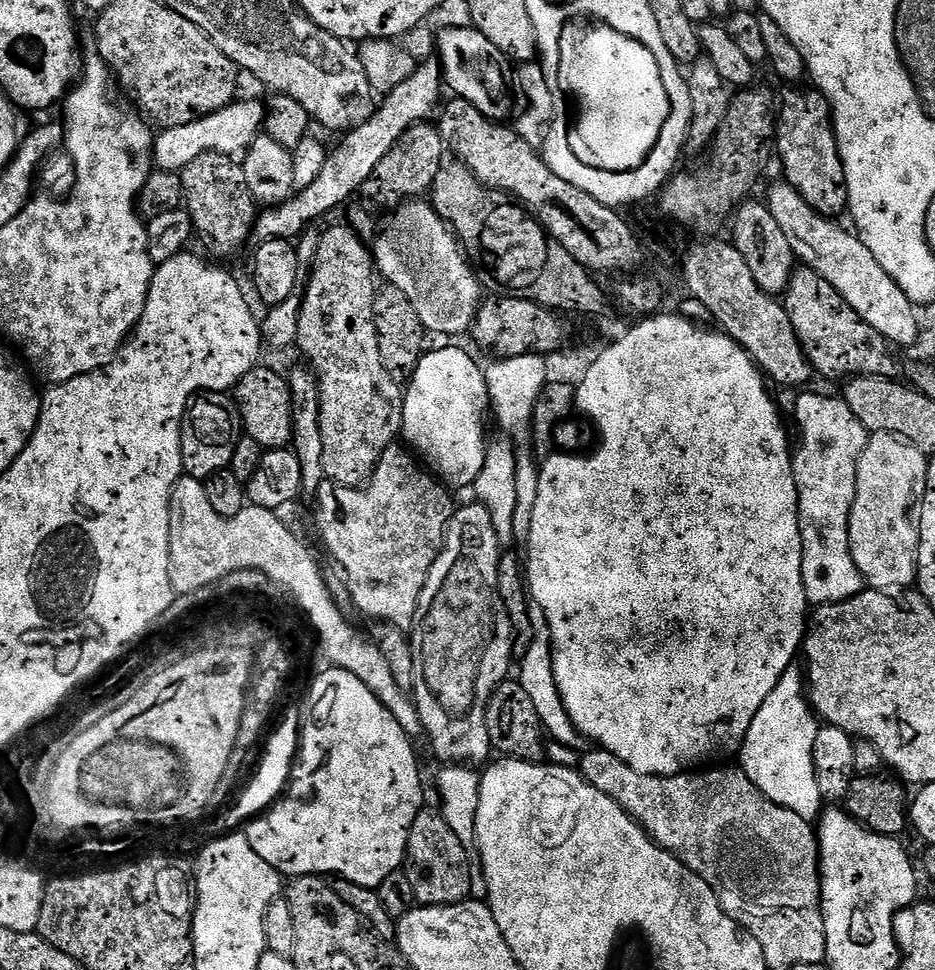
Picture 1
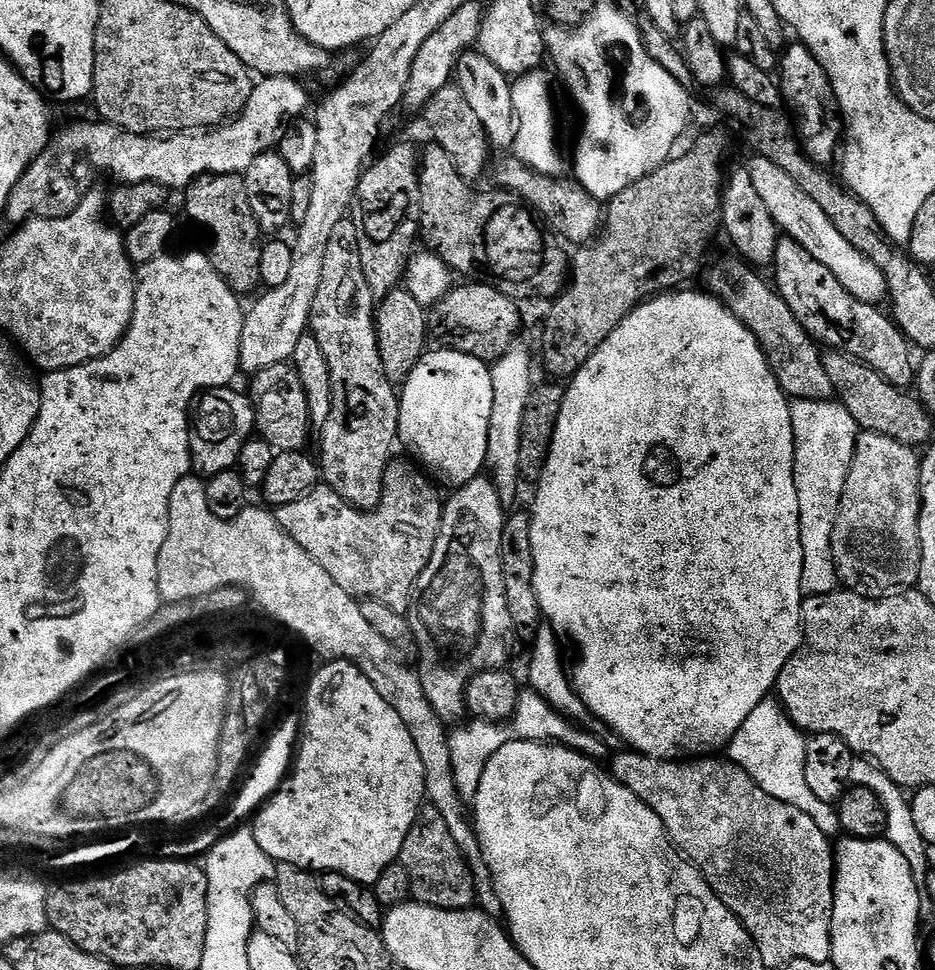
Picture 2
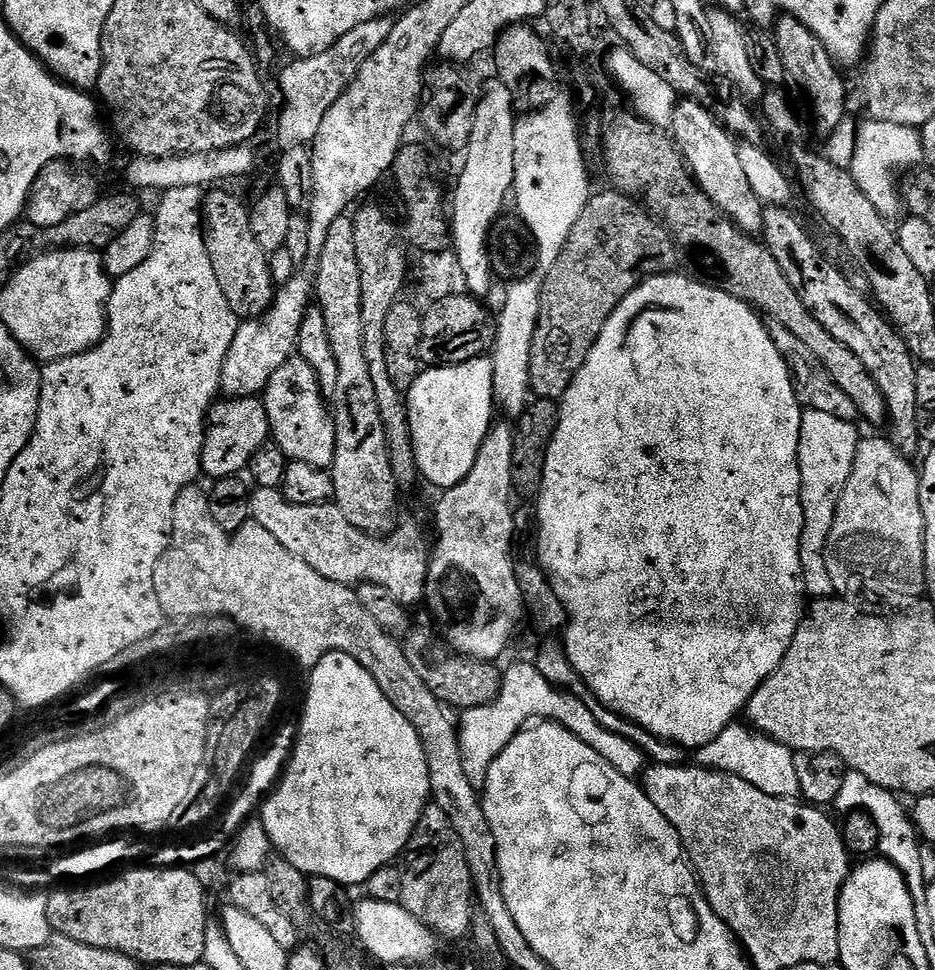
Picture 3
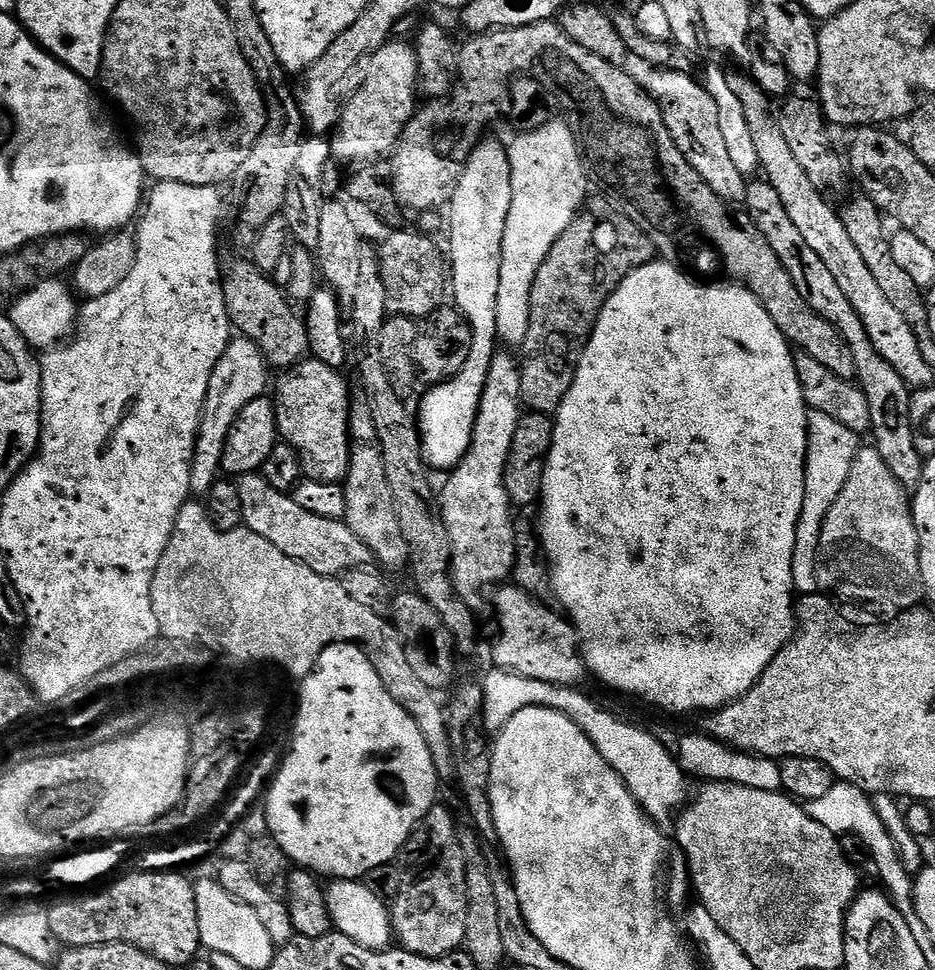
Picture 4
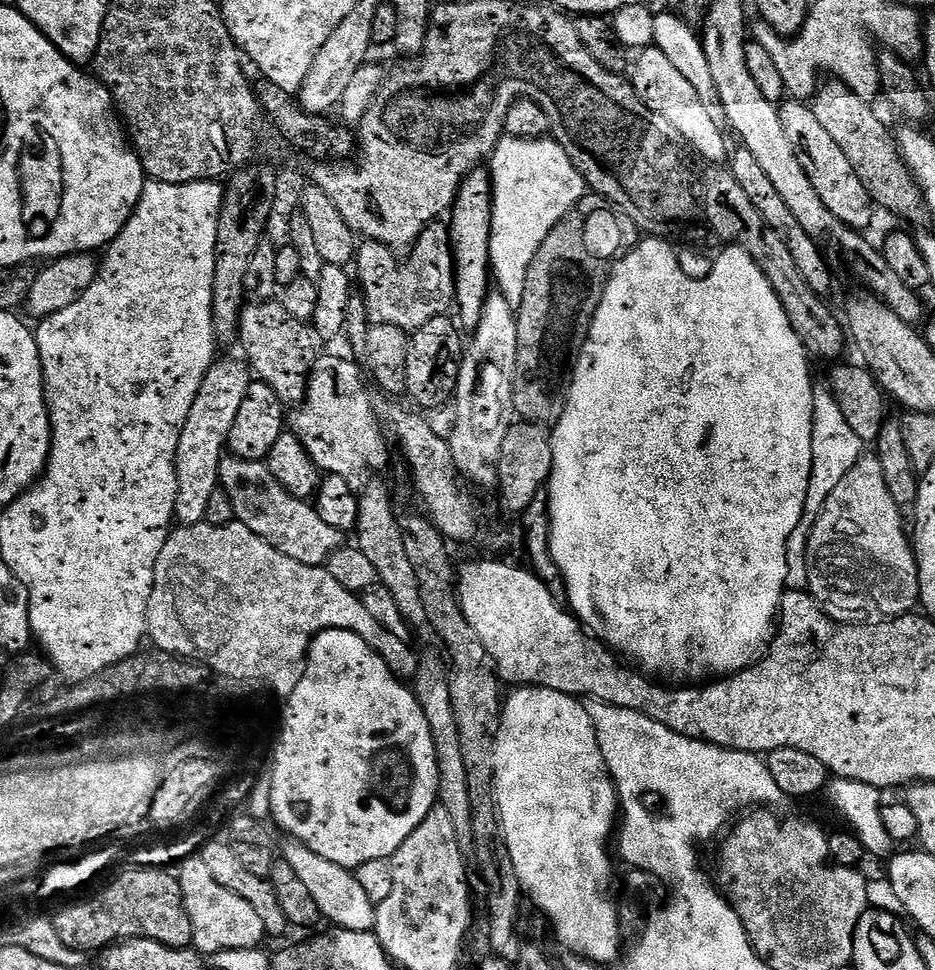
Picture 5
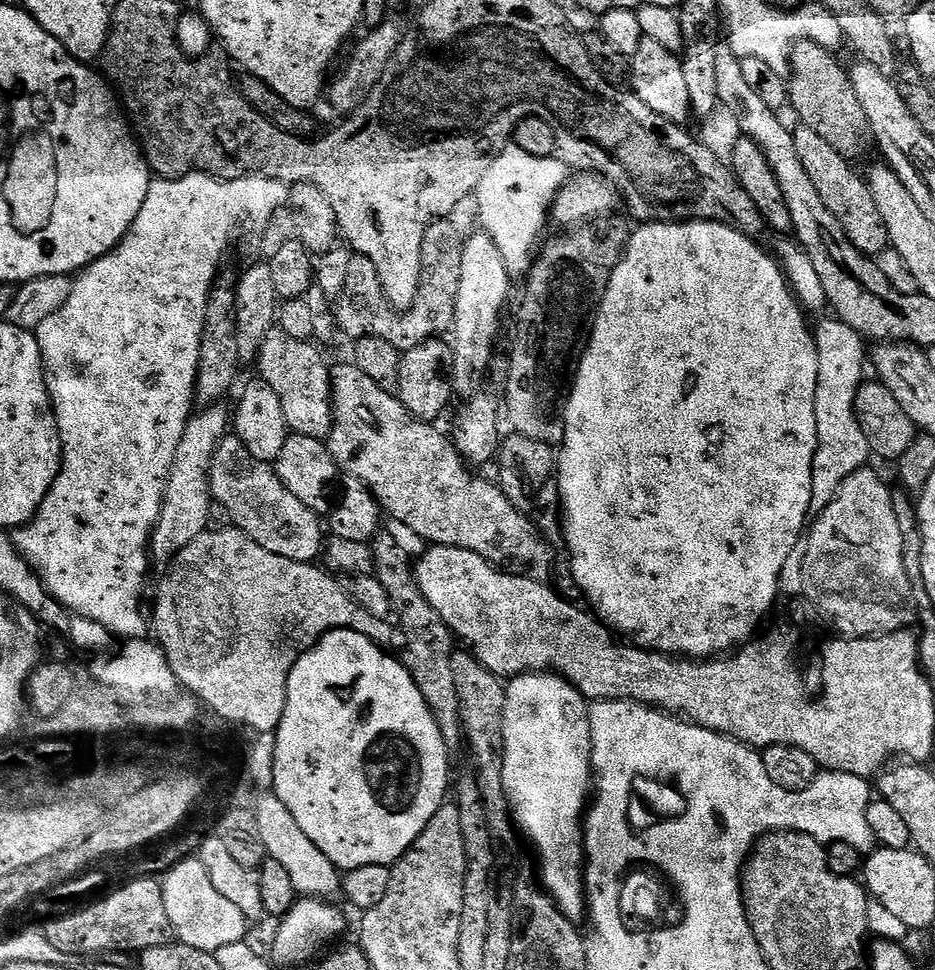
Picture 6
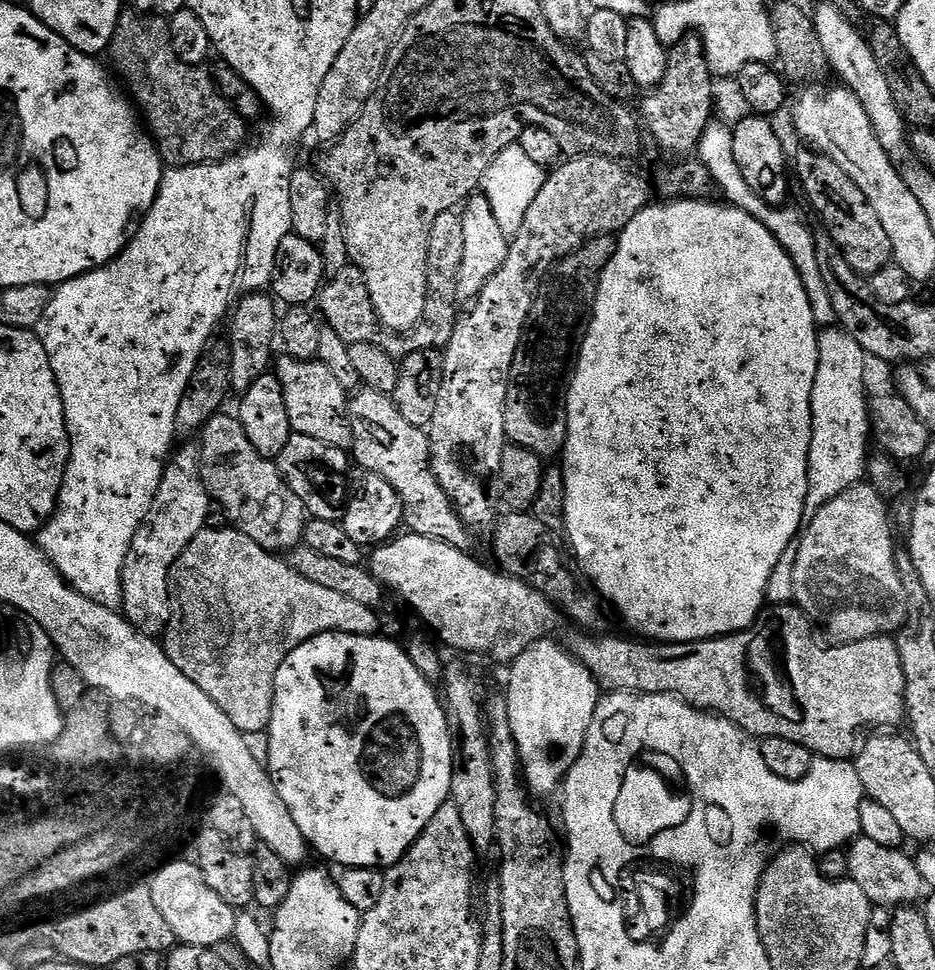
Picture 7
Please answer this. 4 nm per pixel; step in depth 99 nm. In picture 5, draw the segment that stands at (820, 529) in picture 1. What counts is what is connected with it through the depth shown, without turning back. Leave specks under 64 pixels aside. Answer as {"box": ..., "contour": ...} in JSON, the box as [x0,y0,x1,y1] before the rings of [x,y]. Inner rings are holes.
{"box":[786,387,866,590],"contour":[[[827,387],[816,388],[814,394],[814,442],[812,443],[812,469],[810,470],[810,490],[806,494],[804,517],[794,526],[794,534],[790,534],[786,562],[786,582],[792,590],[804,590],[808,586],[808,543],[810,534],[826,506],[826,498],[834,494],[838,482],[854,470],[854,466],[865,455],[866,445],[860,441],[858,434],[846,423],[846,417],[838,406],[834,394]]]}

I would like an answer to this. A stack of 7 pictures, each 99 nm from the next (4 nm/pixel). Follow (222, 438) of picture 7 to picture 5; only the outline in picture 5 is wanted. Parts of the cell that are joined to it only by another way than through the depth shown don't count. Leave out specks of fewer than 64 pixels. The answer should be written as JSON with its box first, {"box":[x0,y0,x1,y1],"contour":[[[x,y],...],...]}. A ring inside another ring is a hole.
{"box":[220,455,342,568],"contour":[[[225,455],[220,464],[220,488],[229,495],[235,519],[258,534],[258,538],[274,546],[274,550],[286,554],[286,558],[294,558],[294,562],[319,568],[327,565],[328,560],[342,547],[342,533],[322,522],[309,501],[295,500],[277,482],[274,474],[270,474],[265,461]]]}

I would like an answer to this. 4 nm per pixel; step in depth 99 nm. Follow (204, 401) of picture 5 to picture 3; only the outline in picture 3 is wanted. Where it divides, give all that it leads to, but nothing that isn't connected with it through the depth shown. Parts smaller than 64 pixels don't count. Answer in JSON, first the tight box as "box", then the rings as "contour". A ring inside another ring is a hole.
{"box":[220,271,314,397],"contour":[[[297,271],[290,282],[277,287],[272,305],[263,316],[243,321],[237,327],[234,342],[230,342],[230,350],[226,350],[226,358],[222,362],[220,392],[225,397],[259,397],[274,375],[274,370],[292,359],[296,352],[296,339],[302,318],[314,300],[314,276],[311,271],[306,271]]]}

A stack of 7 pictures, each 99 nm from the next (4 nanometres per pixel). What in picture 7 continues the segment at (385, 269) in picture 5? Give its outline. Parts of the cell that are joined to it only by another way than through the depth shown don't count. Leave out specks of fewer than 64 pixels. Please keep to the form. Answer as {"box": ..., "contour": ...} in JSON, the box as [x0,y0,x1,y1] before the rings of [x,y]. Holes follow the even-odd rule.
{"box":[318,210,466,362],"contour":[[[453,210],[438,214],[434,221],[434,230],[430,230],[428,243],[428,293],[426,294],[426,310],[419,324],[411,333],[401,338],[386,331],[383,324],[377,322],[376,311],[370,302],[370,294],[364,285],[364,275],[358,266],[349,262],[342,270],[338,270],[320,289],[318,305],[323,323],[333,328],[338,338],[347,345],[358,342],[370,342],[386,354],[390,354],[397,362],[415,352],[430,352],[447,348],[450,338],[454,338],[456,322],[462,315],[461,298],[458,294],[458,270],[462,270],[462,253],[466,230],[462,230],[460,212]]]}

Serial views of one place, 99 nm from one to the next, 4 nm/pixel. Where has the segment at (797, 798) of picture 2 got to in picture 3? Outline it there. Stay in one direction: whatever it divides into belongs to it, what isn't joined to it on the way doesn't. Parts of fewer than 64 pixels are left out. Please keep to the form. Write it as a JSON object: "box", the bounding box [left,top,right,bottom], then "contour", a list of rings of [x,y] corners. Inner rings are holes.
{"box":[695,722,800,800],"contour":[[[740,722],[729,724],[726,730],[722,730],[722,734],[718,734],[718,738],[706,742],[706,746],[695,749],[695,763],[701,768],[713,768],[716,772],[734,774],[742,778],[742,782],[750,782],[750,786],[758,786],[762,794],[770,794],[783,800],[799,797],[800,787],[798,776],[794,774],[792,749],[741,724]]]}

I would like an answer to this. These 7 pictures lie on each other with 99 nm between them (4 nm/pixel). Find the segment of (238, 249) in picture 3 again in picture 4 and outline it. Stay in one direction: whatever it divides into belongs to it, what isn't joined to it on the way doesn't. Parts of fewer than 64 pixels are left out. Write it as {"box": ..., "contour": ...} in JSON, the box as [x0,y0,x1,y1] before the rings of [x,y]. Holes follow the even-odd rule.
{"box":[222,258,309,370],"contour":[[[244,258],[234,261],[229,268],[227,265],[222,283],[228,320],[233,329],[243,339],[253,340],[273,369],[287,370],[309,355],[308,335],[301,313],[295,312],[285,289],[279,288],[271,275],[258,270],[251,259]]]}

